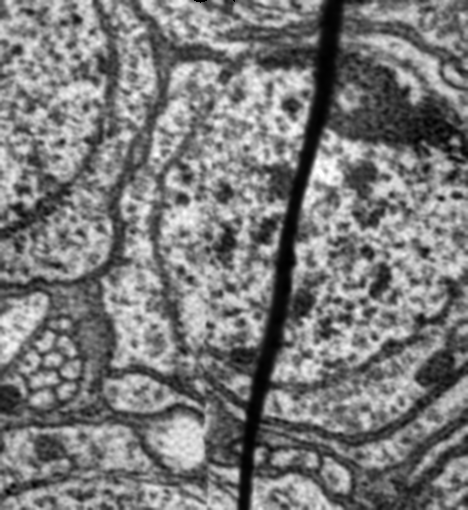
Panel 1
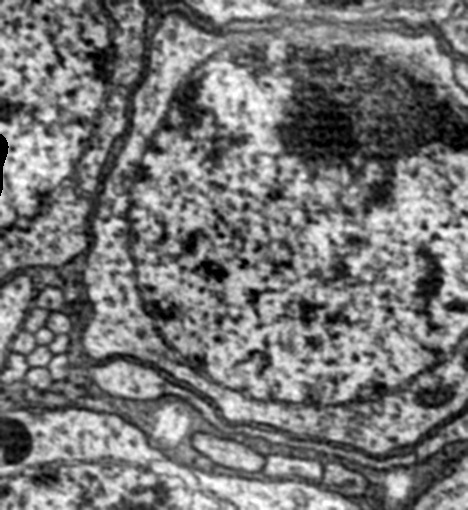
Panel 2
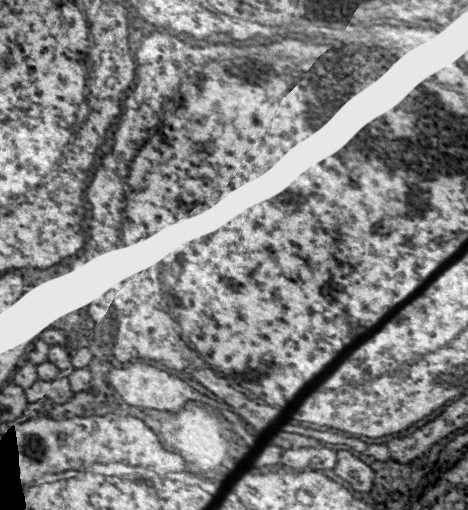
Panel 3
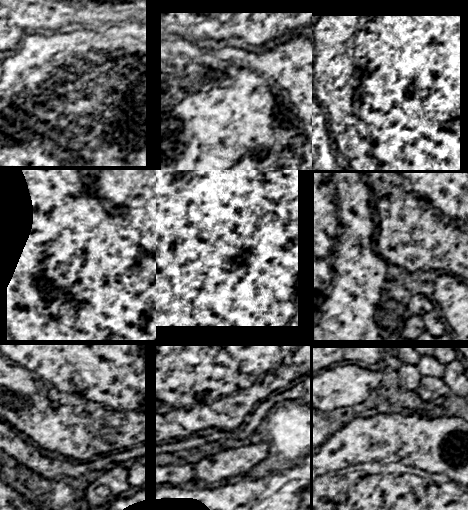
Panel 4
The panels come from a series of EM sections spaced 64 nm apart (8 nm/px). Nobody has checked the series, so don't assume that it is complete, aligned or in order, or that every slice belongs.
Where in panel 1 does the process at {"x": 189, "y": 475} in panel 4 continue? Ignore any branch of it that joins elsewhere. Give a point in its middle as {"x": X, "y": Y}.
{"x": 281, "y": 458}

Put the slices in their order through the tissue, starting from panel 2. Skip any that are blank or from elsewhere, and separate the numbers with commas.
2, 4, 3, 1

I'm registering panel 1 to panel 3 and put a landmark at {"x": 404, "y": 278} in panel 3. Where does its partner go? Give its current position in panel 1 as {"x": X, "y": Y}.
{"x": 355, "y": 251}

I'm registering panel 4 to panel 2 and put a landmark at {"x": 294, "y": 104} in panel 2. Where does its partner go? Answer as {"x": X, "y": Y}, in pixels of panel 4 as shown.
{"x": 178, "y": 117}

